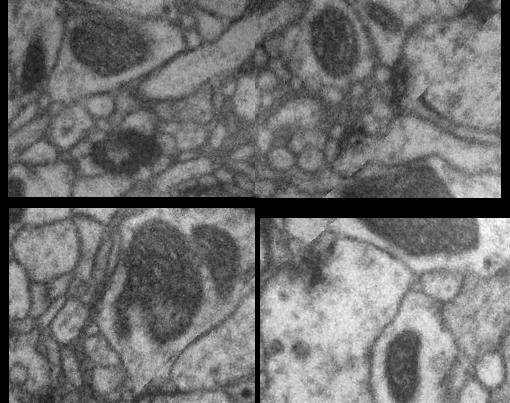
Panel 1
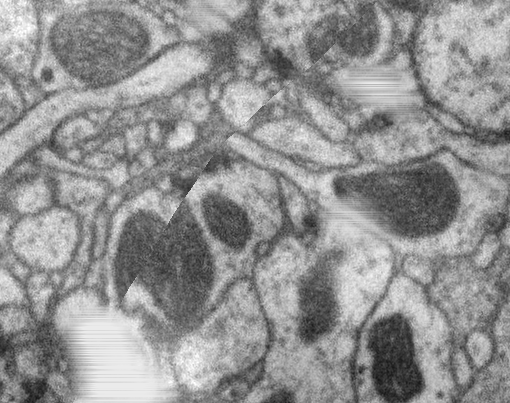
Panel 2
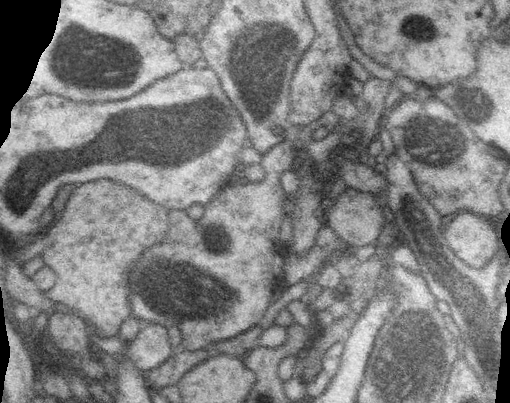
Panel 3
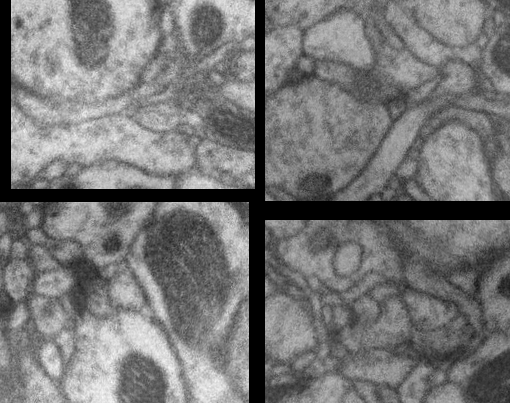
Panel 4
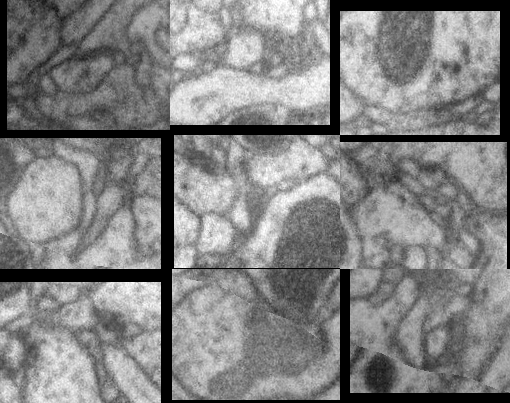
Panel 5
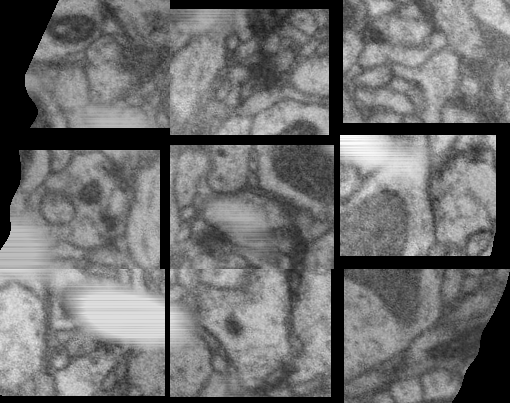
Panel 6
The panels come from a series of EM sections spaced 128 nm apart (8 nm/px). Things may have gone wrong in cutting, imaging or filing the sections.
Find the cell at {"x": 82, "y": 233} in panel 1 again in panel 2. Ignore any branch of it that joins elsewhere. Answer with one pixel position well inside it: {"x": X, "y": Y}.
{"x": 74, "y": 277}

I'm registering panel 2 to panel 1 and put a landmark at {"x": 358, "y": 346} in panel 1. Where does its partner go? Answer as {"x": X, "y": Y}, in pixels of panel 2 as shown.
{"x": 352, "y": 326}

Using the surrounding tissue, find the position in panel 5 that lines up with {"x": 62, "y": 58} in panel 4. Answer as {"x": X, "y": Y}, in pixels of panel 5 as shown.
{"x": 435, "y": 76}

